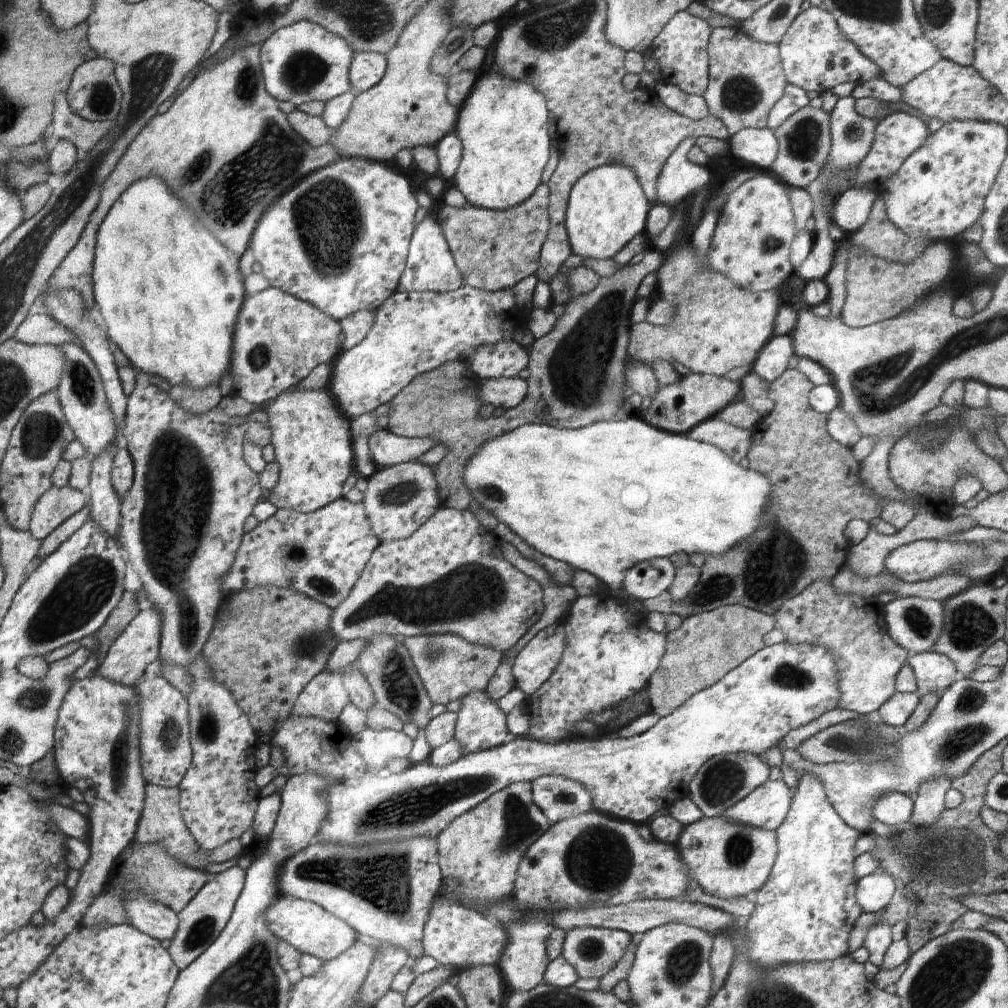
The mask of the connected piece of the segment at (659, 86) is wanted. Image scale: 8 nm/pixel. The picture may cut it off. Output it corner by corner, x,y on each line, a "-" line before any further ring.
661,78
653,88
666,106
692,120
704,119
709,115
709,107
704,96
691,95
673,84
666,84

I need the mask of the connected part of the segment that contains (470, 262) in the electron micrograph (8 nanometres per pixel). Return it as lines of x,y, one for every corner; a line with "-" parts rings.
539,184
524,202
504,210
445,204
438,214
438,222
464,285
483,291
512,289
517,282
537,271
539,254
549,229
549,186

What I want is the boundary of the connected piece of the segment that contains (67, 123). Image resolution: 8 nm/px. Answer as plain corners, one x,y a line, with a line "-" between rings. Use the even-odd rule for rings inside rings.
61,92
56,96
56,100
54,100
54,116
52,120
52,124
48,128
47,136
42,136
40,140
44,140
46,138
46,146
51,148
53,145
56,145
58,141
64,139
69,140
78,150
82,150
82,152
87,153
90,152
98,143
99,140
110,131
115,125
114,121
89,121
83,119
81,116
78,116
69,105
67,101
67,93

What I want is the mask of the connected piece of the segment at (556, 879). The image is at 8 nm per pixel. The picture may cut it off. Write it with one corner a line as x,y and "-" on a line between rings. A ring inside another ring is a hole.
598,810
551,824
549,830
526,851
517,872
516,890
513,892
517,904
528,907
529,915
507,926
510,934
508,944
499,962
504,976
514,991
532,991
543,982
546,967
549,966
549,934
556,928
551,913
569,911
590,905
623,905
644,899
683,900
689,891
689,871
680,852
673,845
653,840
646,841
638,833
637,824
610,817

